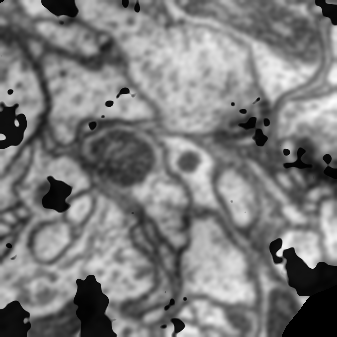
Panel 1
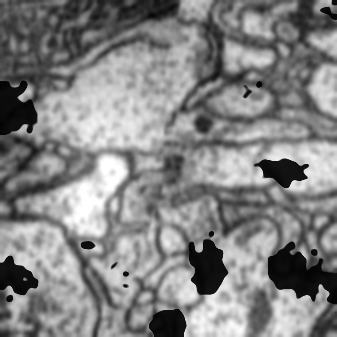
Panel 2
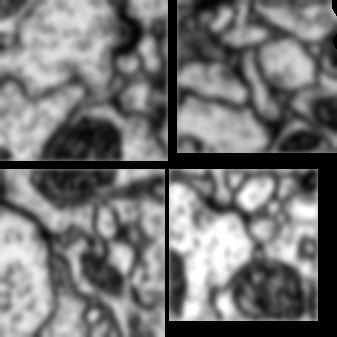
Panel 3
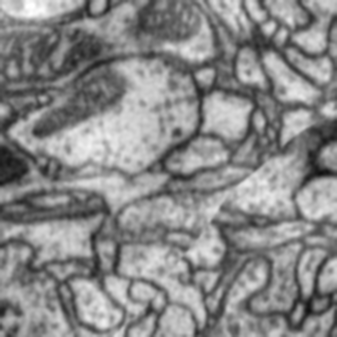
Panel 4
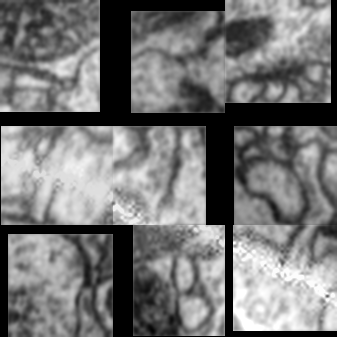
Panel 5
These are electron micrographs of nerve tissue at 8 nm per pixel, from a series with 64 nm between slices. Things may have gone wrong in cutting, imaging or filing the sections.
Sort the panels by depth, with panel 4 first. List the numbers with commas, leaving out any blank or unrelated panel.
4, 2, 1, 3, 5

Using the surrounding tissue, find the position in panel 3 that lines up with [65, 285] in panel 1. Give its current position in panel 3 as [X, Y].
[156, 280]

